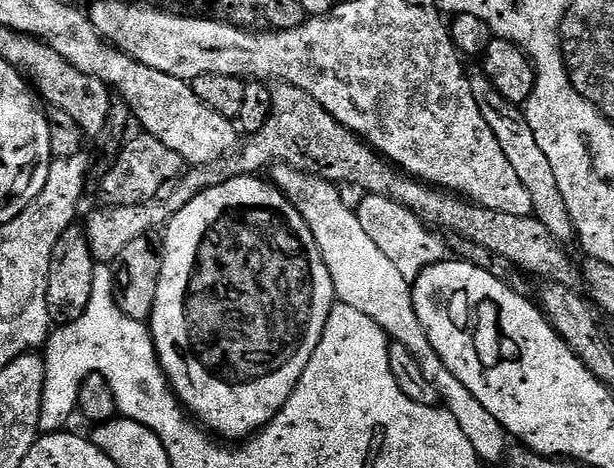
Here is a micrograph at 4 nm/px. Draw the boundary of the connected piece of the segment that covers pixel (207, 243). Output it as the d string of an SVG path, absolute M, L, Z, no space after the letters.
M257 175L236 177L195 195L195 199L191 199L191 203L187 203L179 215L172 217L163 230L163 271L159 275L159 291L155 291L155 307L151 318L153 346L157 348L161 369L165 372L169 386L177 394L178 401L190 414L195 415L210 434L221 439L248 439L254 436L269 424L273 416L285 406L287 399L291 399L307 363L311 363L311 355L315 355L315 347L319 347L319 339L327 327L327 315L331 315L335 304L331 271L327 271L327 263L323 261L311 227L307 227L303 215L299 215L296 207L277 190L276 185L261 179Z

